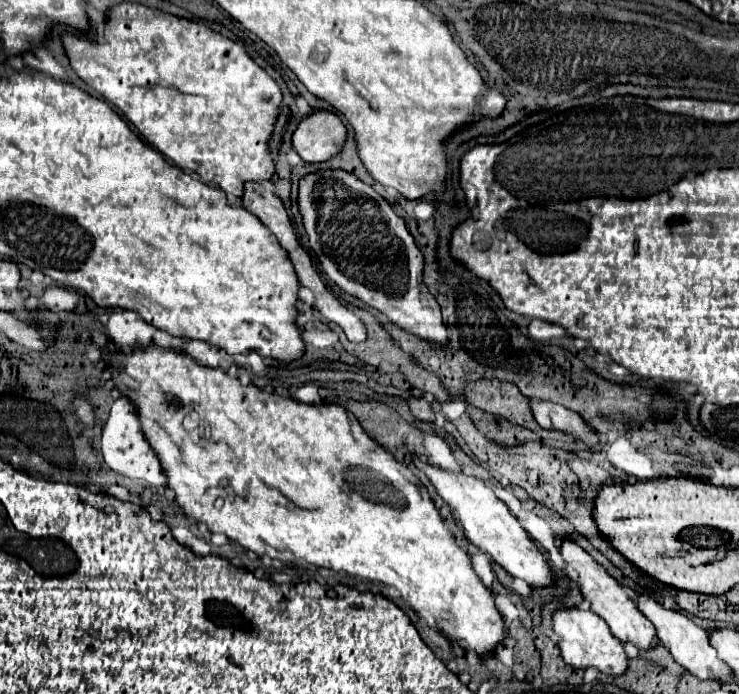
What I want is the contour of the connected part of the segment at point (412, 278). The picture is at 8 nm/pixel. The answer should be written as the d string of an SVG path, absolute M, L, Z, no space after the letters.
M326 167L326 169L314 171L314 173L306 173L300 179L298 211L302 215L304 231L308 235L308 243L310 243L314 257L318 259L322 271L342 291L346 291L346 293L358 297L360 301L364 301L366 305L378 309L402 331L412 333L440 349L448 347L450 339L448 339L446 327L442 323L440 305L436 303L436 299L428 293L428 289L422 283L422 267L424 267L422 253L418 251L402 217L398 217L392 211L390 203L382 195L378 195L368 183L362 183L356 175L352 175L344 169Z

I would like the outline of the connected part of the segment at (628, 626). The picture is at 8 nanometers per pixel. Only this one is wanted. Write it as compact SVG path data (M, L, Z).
M562 539L562 545L560 545L560 553L564 557L564 561L576 569L578 573L578 585L580 585L580 591L582 591L582 597L584 601L590 603L590 609L600 615L614 637L618 637L620 641L628 641L632 645L636 645L638 649L650 649L652 647L652 641L656 639L656 633L654 633L654 627L652 623L638 611L636 603L626 595L626 591L622 589L622 585L606 573L606 569L602 565L598 565L576 541L572 539Z

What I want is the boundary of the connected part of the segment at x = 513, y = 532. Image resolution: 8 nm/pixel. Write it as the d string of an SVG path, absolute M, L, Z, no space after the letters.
M412 455L412 463L416 465L416 469L426 473L436 493L448 503L456 527L466 535L470 543L480 547L484 553L490 553L492 559L498 565L502 565L510 575L524 579L532 587L548 587L554 583L554 575L544 555L532 543L532 539L518 523L518 519L508 511L508 507L494 495L494 491L484 481L464 475L460 471L440 469L432 465L428 459L422 459L418 455Z

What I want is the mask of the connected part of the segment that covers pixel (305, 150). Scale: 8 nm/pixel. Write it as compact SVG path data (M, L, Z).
M318 109L300 119L292 135L292 145L304 161L318 163L336 155L344 139L346 127L338 115L326 109Z

